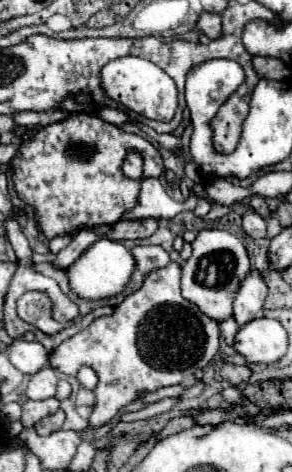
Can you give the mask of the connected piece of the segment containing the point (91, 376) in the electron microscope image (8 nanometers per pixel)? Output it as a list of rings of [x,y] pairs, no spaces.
[[[81,368],[79,374],[77,374],[77,380],[81,382],[83,388],[87,390],[93,390],[97,386],[97,374],[91,370],[91,368]]]

